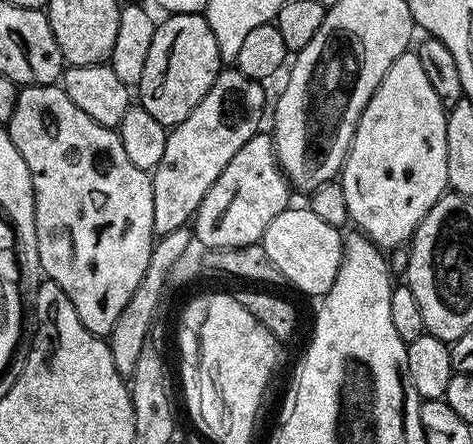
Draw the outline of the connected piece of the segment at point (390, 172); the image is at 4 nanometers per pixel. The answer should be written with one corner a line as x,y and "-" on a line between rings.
408,49
396,61
392,61
392,69
384,73
384,81
372,93
360,121
356,125
356,133
352,137
350,151
346,155
346,160
342,166
340,182
344,189
344,202
348,204
349,222
363,235
367,235
377,247
383,249
398,249
403,245
409,244
414,237
414,230
420,225
420,221
436,205
436,201
442,195
447,194
450,182
448,181
448,133
446,132
446,113
447,107
442,104
440,97
436,97
436,89
432,89
432,84
428,82
428,76
424,73
424,65
420,65
420,57
417,50

